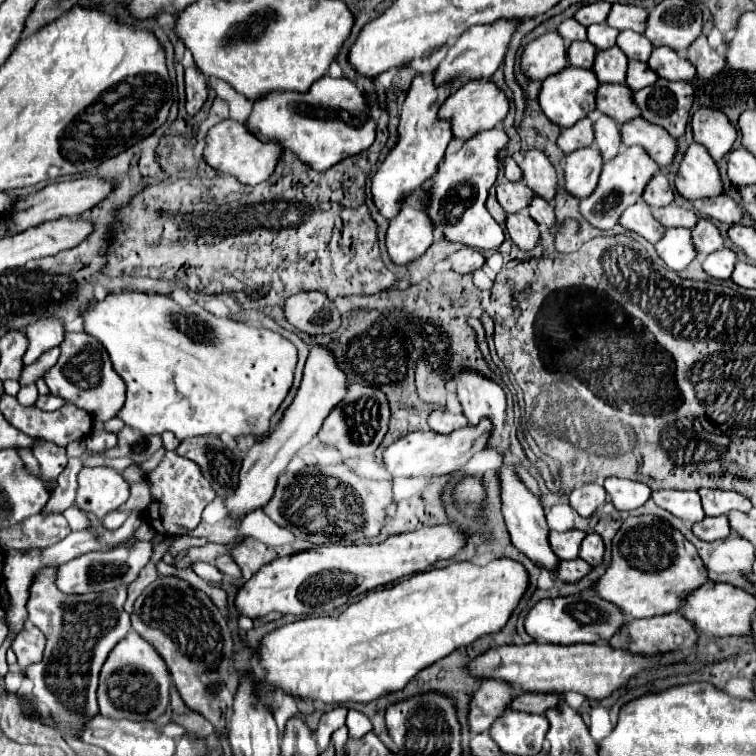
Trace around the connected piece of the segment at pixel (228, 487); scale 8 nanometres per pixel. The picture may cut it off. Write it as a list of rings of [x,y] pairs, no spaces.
[[[216,436],[186,438],[178,446],[178,454],[194,460],[202,468],[204,478],[212,484],[220,498],[224,498],[236,488],[240,460],[220,438]]]

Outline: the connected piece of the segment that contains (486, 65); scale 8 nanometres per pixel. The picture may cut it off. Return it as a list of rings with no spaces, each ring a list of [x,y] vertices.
[[[498,20],[498,24],[482,24],[482,26],[472,26],[468,32],[464,32],[448,50],[448,56],[438,64],[436,70],[436,84],[464,78],[488,78],[496,72],[496,68],[502,64],[504,54],[510,46],[510,40],[514,36],[514,28],[518,28],[522,20]]]

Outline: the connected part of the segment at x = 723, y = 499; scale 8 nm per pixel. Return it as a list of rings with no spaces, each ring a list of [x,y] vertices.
[[[700,488],[698,494],[702,498],[702,508],[704,508],[706,516],[722,516],[732,510],[740,510],[740,512],[752,510],[750,500],[746,500],[746,496],[740,496],[740,492]]]

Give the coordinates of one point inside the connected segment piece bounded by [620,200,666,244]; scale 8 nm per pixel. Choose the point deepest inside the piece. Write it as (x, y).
(639, 218)

